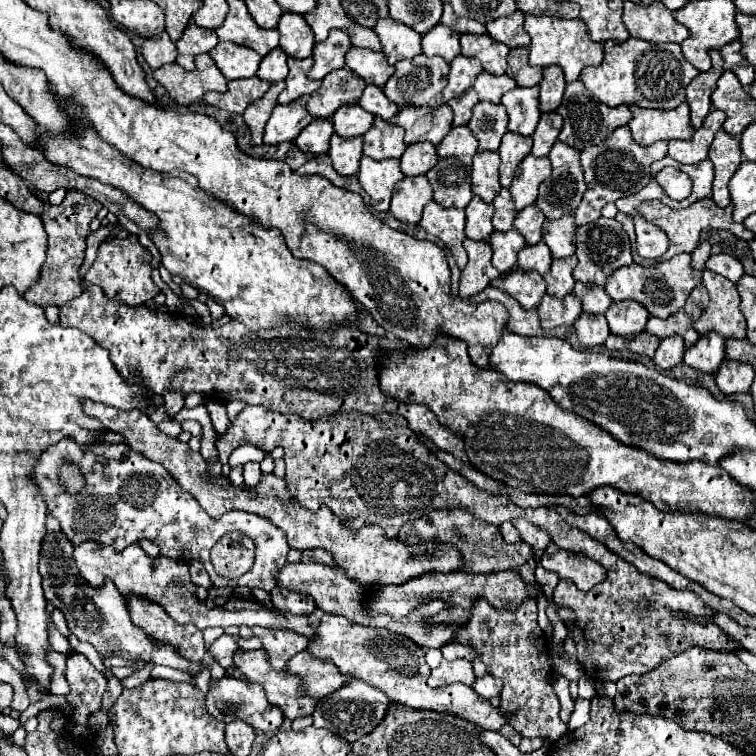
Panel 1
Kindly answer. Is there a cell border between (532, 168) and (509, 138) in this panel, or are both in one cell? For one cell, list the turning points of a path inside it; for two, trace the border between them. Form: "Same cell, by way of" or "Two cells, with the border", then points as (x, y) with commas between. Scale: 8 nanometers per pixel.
Two cells, with the border (509, 188), (522, 159), (531, 155)

